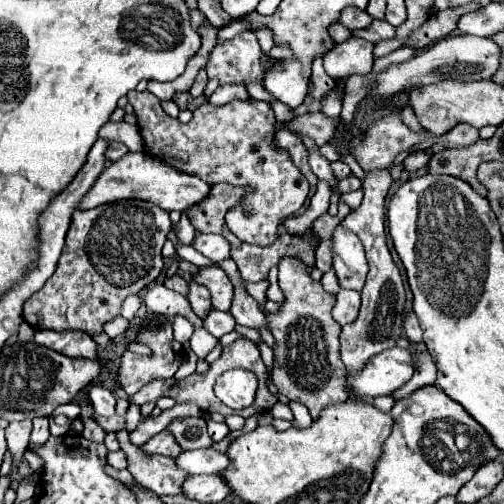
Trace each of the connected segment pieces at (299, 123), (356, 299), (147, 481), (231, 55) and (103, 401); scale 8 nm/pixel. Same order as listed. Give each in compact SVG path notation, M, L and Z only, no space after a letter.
M321 111L317 113L305 113L301 117L295 117L291 121L287 121L283 127L295 133L301 133L305 137L311 137L317 145L325 145L335 137L335 129L339 125L339 117L337 119L329 119L325 117Z
M339 289L337 303L333 307L333 319L337 319L341 325L347 325L357 319L361 305L361 293L353 289Z
M117 431L115 435L121 443L121 451L125 451L129 459L127 469L137 483L157 495L181 493L181 481L185 481L187 473L181 473L181 469L173 465L173 459L145 453L139 445L133 445L129 441L129 431Z
M253 31L241 33L231 41L225 41L223 45L215 45L215 49L211 51L209 57L209 65L207 65L207 75L209 79L217 79L219 85L249 85L249 83L259 83L261 87L265 85L265 75L269 73L269 69L263 69L263 51L259 47L259 41L255 37Z
M93 385L91 391L89 391L89 397L91 397L93 409L95 409L97 415L103 415L103 417L115 415L115 397L113 397L113 393L109 393L107 389L101 389L99 385Z

